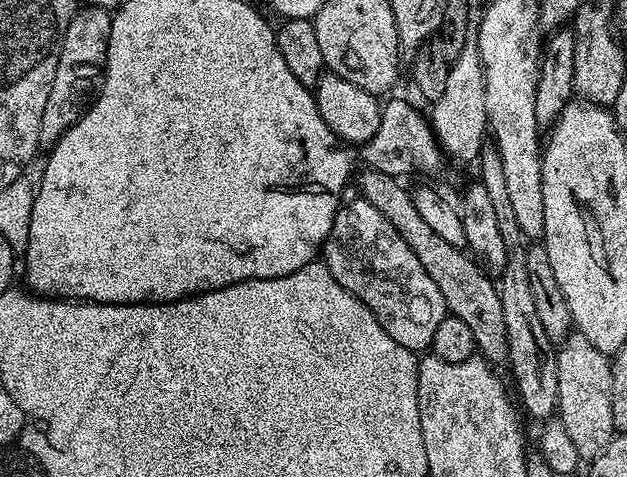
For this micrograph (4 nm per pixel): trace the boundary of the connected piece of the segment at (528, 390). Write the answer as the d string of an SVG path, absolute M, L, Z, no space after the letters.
M485 145L477 160L479 179L484 183L487 195L490 196L492 211L498 221L498 230L502 234L506 258L499 274L498 290L503 311L506 341L508 343L508 368L515 379L515 385L524 409L535 419L548 420L554 416L558 401L558 367L556 350L552 341L540 326L532 298L531 283L527 272L527 239L519 230L511 199L508 198L507 183L504 182L503 163L499 159L496 146Z

